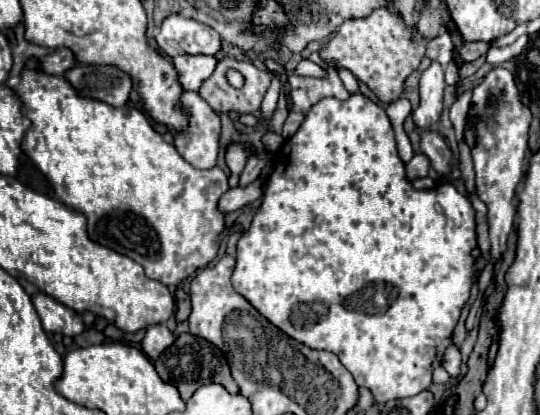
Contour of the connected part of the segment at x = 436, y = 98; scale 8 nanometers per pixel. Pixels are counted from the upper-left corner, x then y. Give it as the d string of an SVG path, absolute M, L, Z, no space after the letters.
M433 61L423 73L421 73L421 103L419 109L413 111L413 121L421 129L431 127L443 109L443 89L445 89L445 79L443 79L443 67Z

